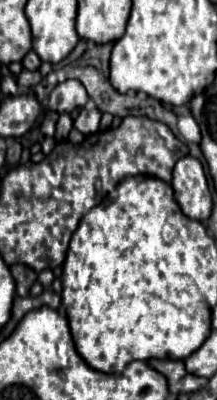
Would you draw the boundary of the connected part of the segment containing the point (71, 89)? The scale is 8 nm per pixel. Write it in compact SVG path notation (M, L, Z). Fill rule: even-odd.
M66 80L58 84L50 98L48 98L48 108L56 112L72 112L74 108L82 108L88 102L88 92L82 88L78 80Z

